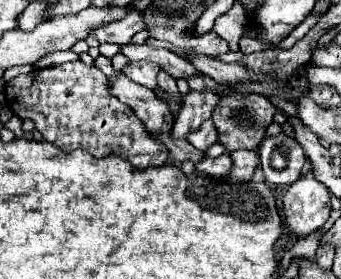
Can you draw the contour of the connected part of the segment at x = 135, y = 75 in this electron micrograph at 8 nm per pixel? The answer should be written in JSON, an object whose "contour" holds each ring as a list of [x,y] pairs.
{"contour":[[[136,63],[136,65],[126,65],[122,69],[122,73],[126,77],[130,77],[132,81],[148,87],[148,89],[154,89],[156,87],[156,75],[158,75],[160,67],[156,63]]]}

